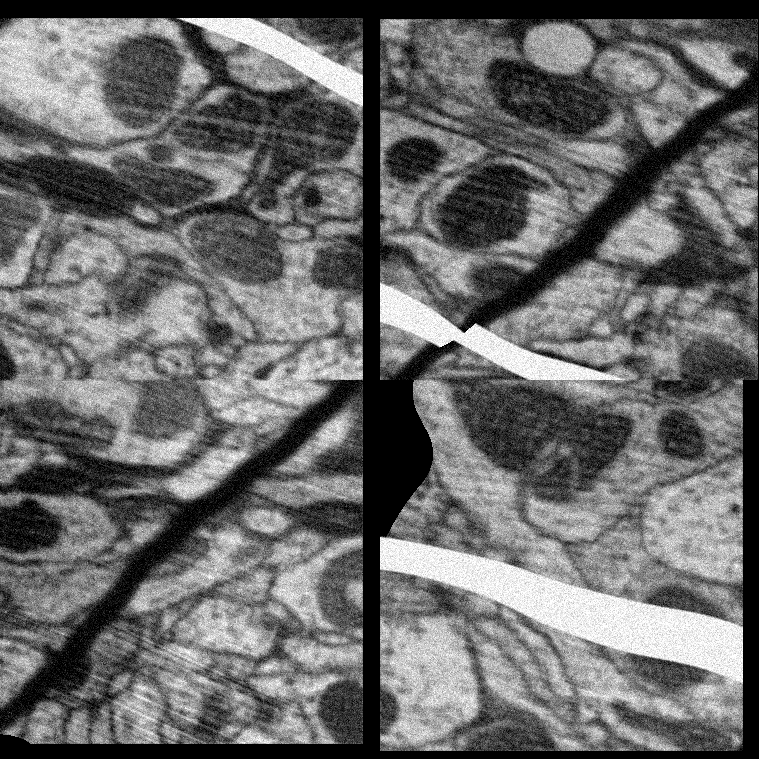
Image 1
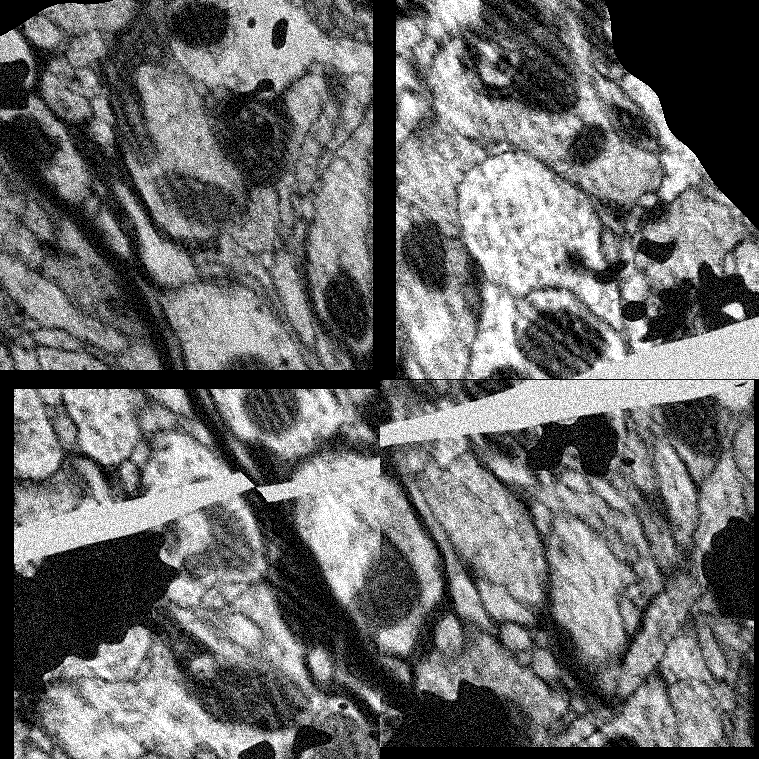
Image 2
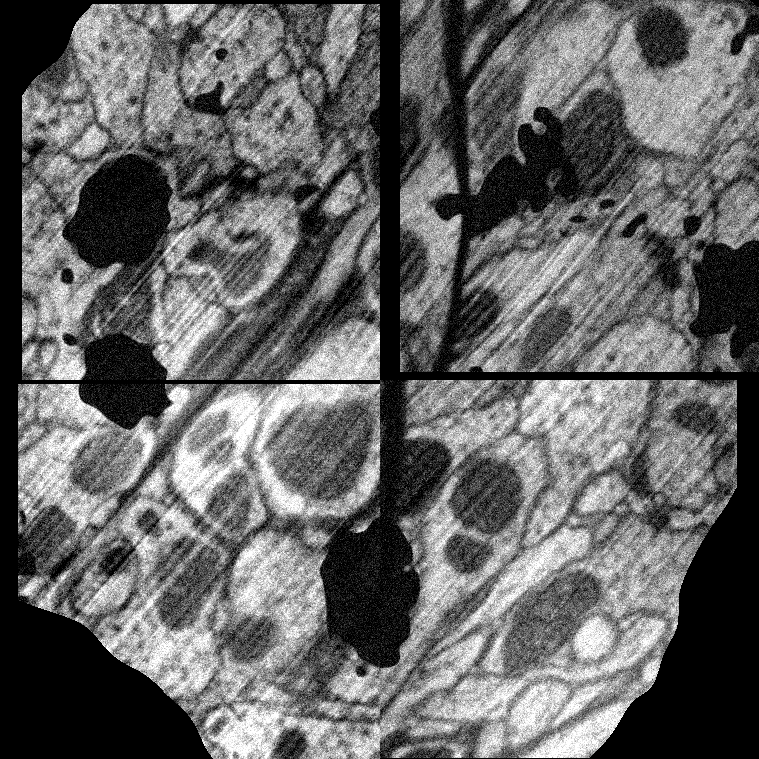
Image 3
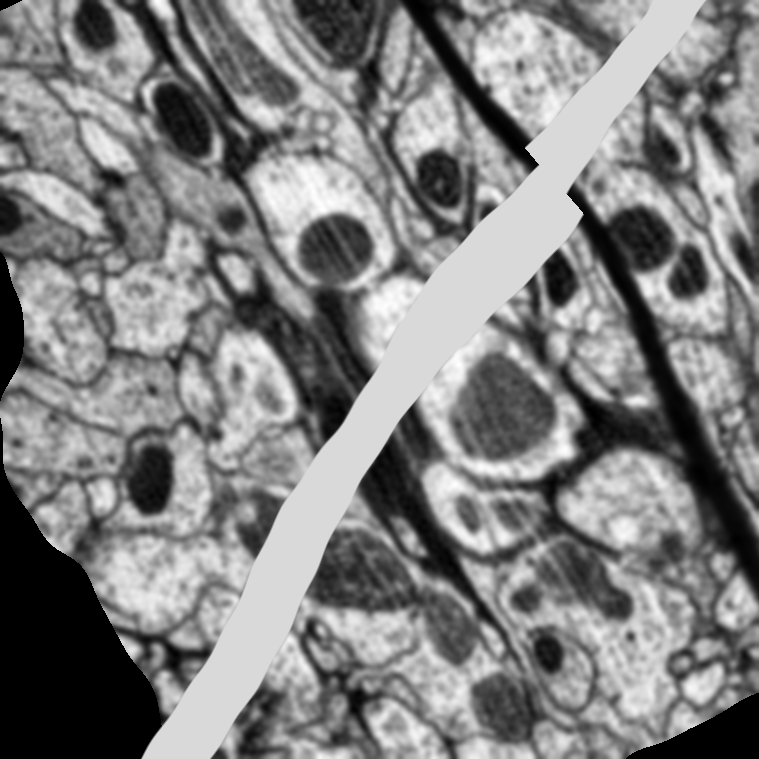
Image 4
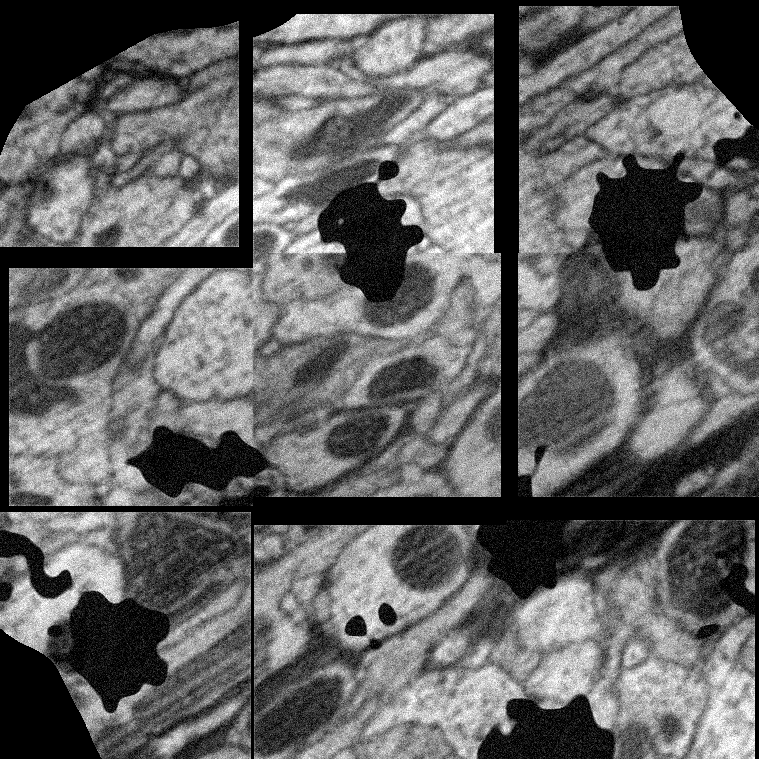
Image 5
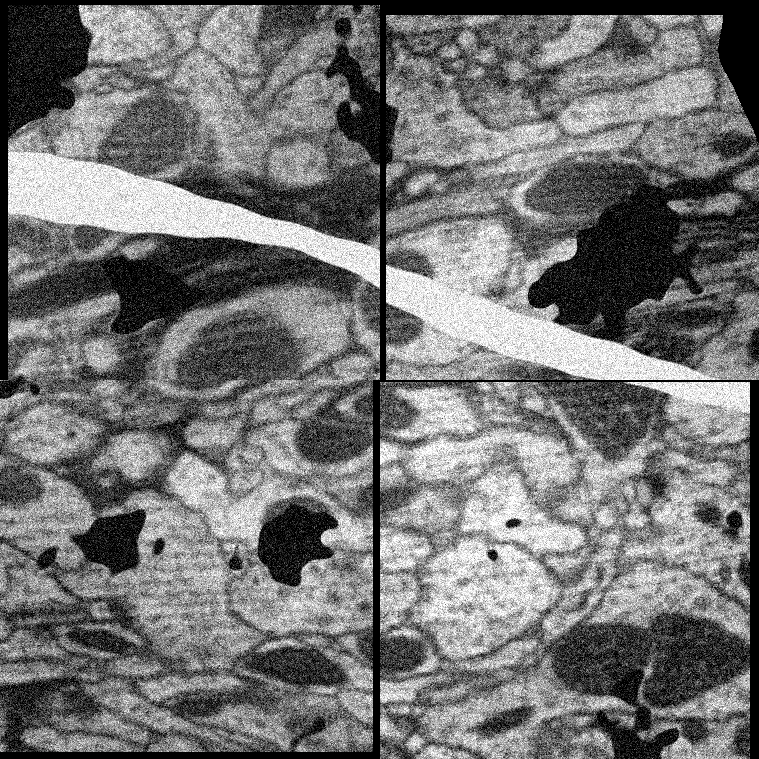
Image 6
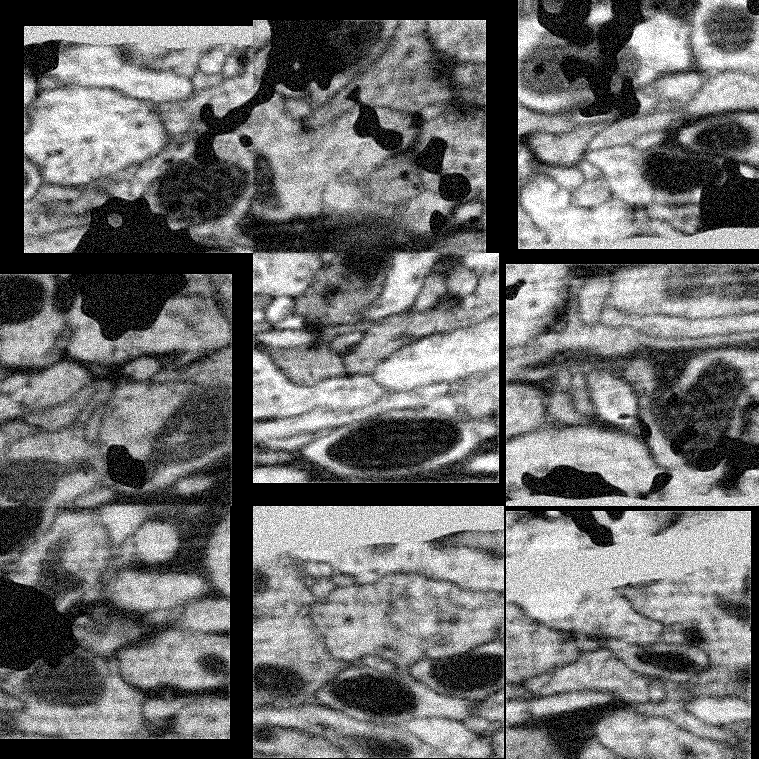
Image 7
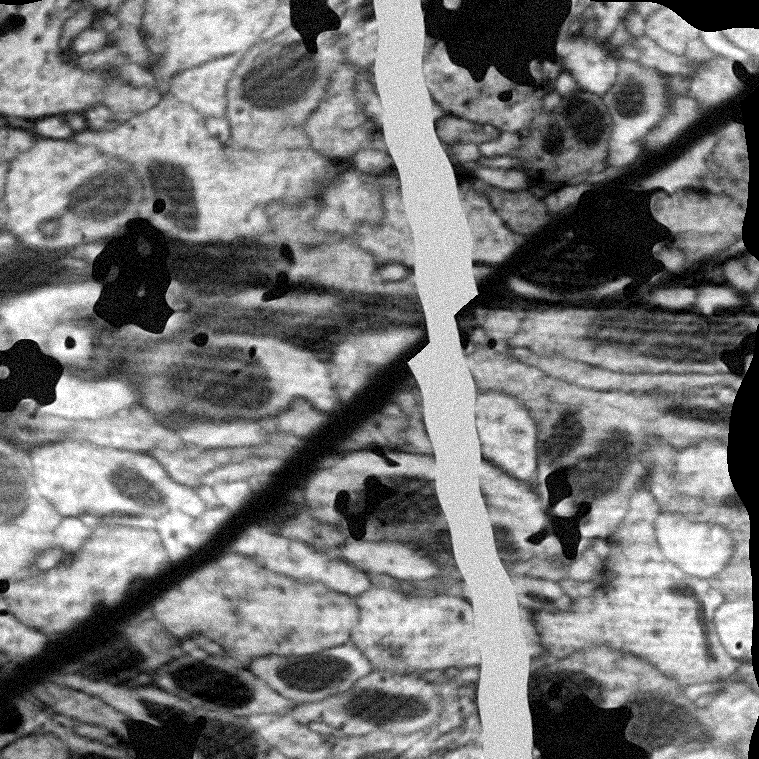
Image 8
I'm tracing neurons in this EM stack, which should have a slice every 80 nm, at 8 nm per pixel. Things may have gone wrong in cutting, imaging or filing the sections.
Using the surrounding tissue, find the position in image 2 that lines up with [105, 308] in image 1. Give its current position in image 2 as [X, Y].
[203, 676]

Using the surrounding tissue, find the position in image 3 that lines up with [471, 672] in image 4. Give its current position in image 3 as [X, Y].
[68, 497]

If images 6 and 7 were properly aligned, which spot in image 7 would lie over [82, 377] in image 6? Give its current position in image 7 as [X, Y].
[133, 563]

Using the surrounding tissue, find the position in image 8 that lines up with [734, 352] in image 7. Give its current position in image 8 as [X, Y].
[635, 413]

